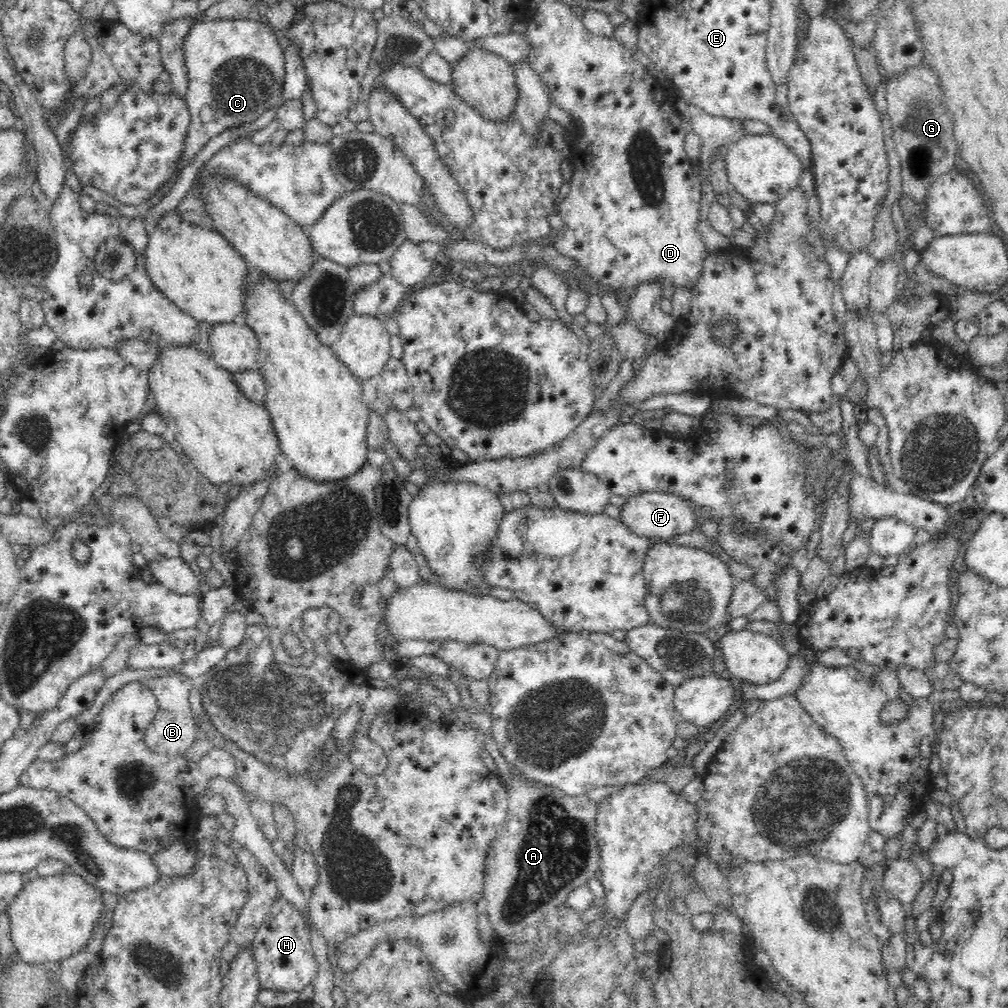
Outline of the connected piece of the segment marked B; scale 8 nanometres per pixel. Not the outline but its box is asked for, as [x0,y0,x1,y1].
[140,671,198,756]

